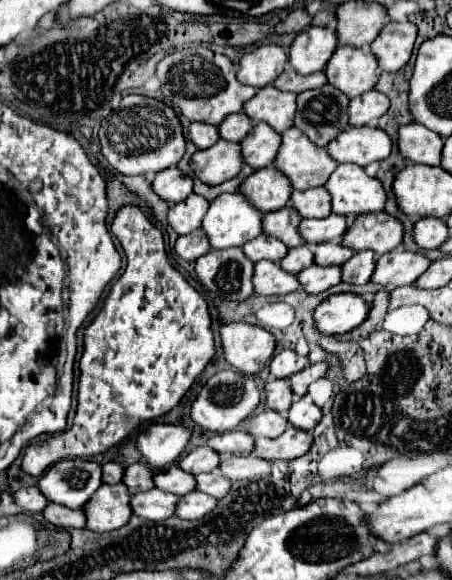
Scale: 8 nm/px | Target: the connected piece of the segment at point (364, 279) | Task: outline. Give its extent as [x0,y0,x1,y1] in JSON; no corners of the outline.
[341,250,375,284]

